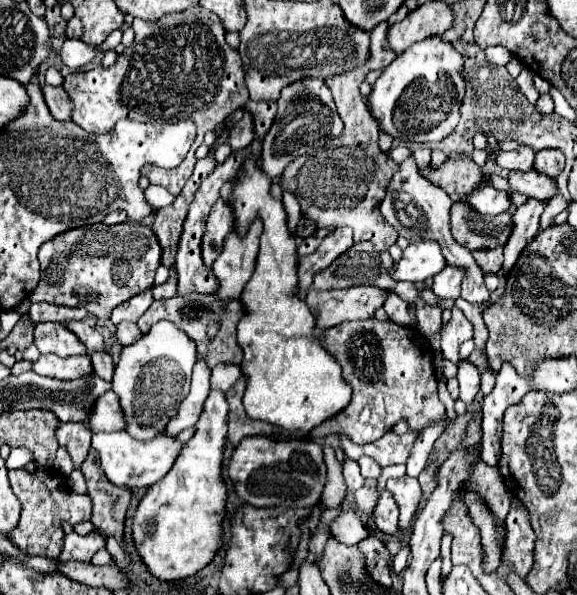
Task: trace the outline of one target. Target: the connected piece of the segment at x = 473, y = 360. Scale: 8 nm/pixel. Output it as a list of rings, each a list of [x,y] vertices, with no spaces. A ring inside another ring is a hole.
[[[475,349],[475,351],[467,357],[467,361],[469,361],[471,365],[475,365],[481,373],[483,373],[483,371],[491,371],[491,373],[493,373],[493,369],[491,369],[491,365],[489,365],[489,359],[487,359],[487,353],[485,353],[485,351]]]

